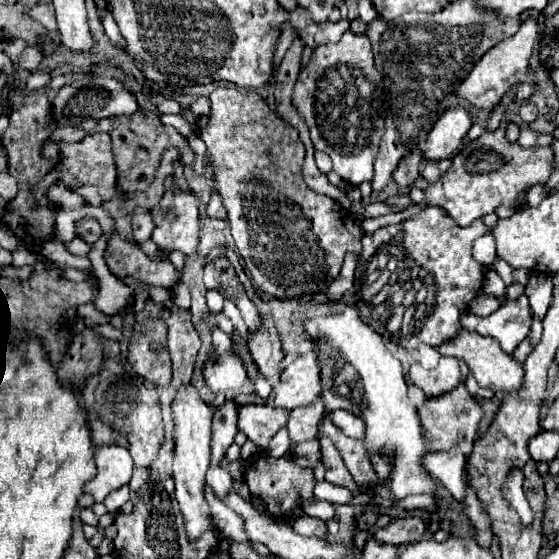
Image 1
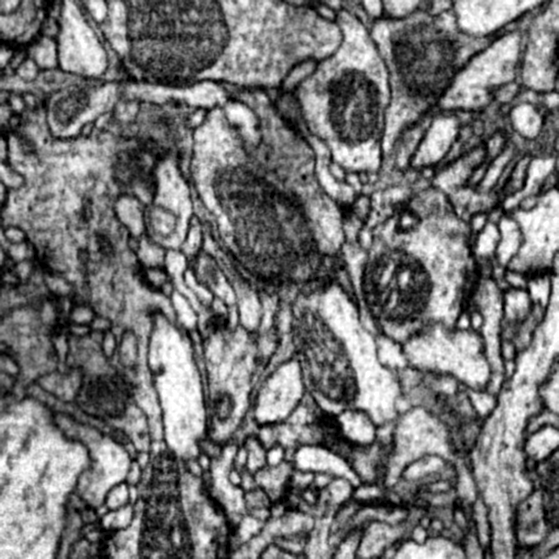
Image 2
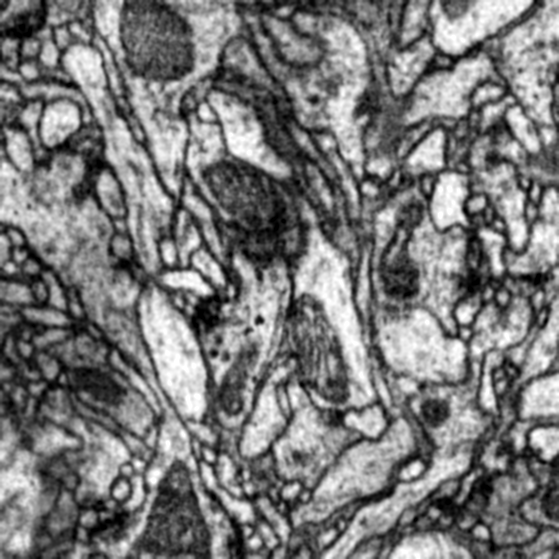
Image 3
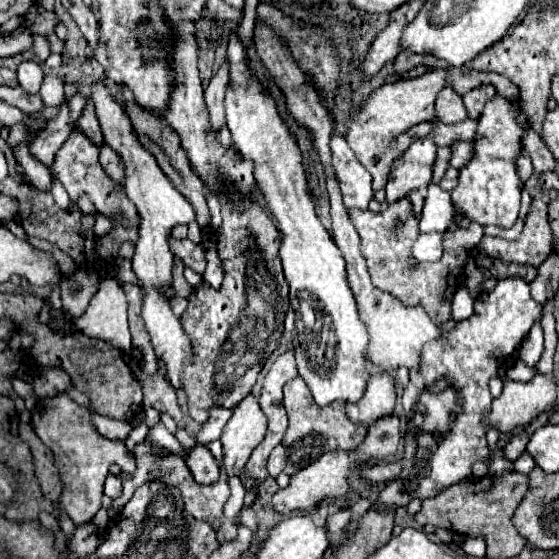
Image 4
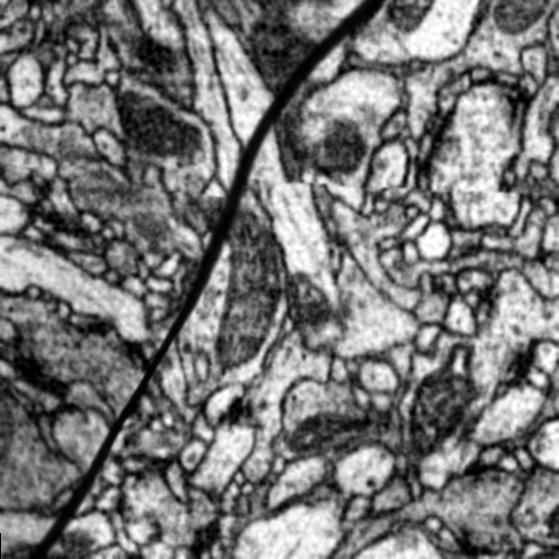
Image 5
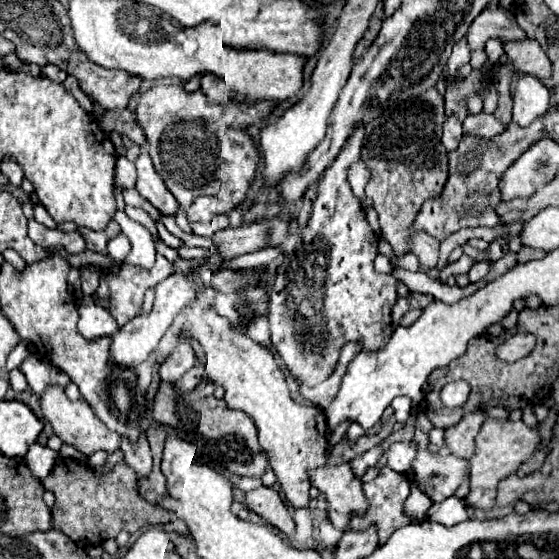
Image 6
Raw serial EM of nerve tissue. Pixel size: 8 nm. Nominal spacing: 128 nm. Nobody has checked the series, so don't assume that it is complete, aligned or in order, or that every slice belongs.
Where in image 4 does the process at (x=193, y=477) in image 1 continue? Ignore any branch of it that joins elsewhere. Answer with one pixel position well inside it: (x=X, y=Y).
(x=161, y=207)

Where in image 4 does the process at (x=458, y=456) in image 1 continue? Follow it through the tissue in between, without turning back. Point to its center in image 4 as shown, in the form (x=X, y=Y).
(x=388, y=473)

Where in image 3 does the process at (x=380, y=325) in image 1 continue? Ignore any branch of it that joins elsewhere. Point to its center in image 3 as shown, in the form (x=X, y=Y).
(x=432, y=271)

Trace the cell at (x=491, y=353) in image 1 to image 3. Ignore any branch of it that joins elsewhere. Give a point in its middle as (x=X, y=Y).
(x=413, y=344)

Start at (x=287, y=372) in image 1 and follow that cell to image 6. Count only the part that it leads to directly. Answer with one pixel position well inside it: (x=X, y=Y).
(x=343, y=493)

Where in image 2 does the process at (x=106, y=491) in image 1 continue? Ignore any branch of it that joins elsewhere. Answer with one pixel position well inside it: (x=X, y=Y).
(x=111, y=463)

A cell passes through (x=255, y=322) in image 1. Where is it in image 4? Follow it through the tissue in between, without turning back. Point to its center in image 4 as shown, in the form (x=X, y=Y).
(x=191, y=254)

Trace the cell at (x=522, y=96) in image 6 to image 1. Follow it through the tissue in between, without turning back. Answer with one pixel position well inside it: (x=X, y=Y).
(x=30, y=58)

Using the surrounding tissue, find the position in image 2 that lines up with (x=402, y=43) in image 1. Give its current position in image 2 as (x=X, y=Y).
(x=409, y=43)

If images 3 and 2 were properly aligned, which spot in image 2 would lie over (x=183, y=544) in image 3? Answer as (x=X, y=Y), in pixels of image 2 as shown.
(x=169, y=539)

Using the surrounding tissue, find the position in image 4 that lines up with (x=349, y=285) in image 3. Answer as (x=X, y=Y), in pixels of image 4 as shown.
(x=349, y=286)

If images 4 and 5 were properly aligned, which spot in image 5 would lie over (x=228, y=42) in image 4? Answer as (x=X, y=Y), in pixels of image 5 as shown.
(x=227, y=47)

